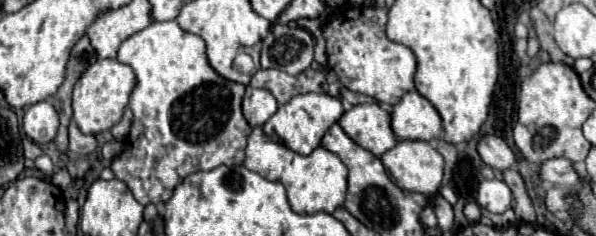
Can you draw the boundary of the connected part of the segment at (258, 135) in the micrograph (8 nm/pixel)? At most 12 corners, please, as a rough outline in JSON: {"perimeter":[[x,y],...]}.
{"perimeter":[[252,129],[244,167],[282,181],[296,213],[344,205],[348,169]]}

